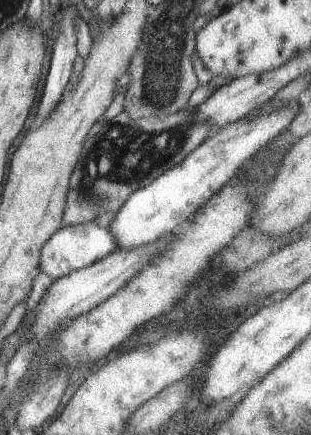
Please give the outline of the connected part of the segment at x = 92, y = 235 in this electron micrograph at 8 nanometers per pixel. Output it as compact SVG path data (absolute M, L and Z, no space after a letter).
M94 222L59 227L43 243L40 250L38 269L47 276L58 279L74 270L89 266L117 248L115 239L109 230L100 228Z

